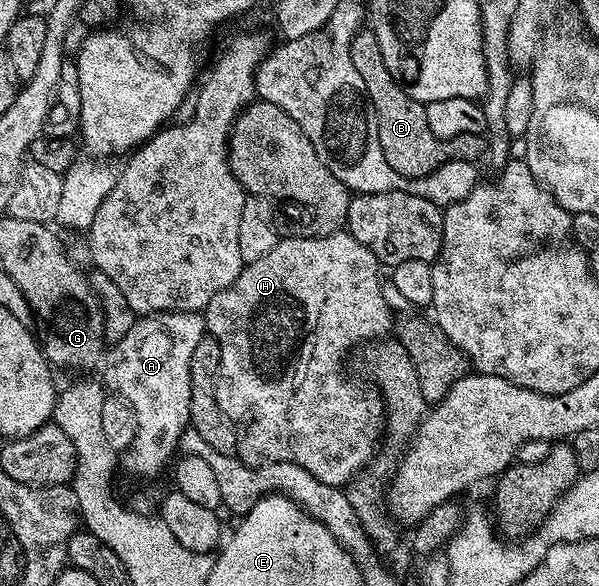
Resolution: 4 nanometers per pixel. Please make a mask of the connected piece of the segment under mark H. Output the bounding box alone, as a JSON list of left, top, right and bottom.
[203,231,395,487]

